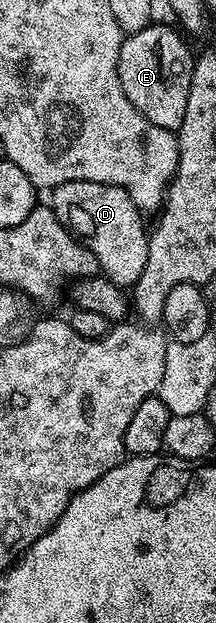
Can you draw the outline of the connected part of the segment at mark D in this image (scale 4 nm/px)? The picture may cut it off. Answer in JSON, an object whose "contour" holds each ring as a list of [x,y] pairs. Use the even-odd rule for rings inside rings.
{"contour":[[[68,180],[52,189],[51,196],[53,213],[95,254],[104,277],[118,286],[136,284],[143,266],[147,266],[149,232],[141,221],[143,213],[131,202],[127,190],[103,182]]]}

